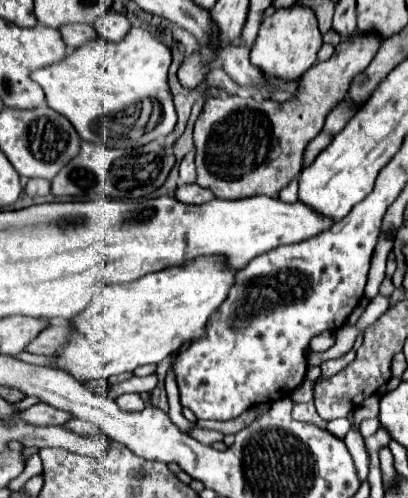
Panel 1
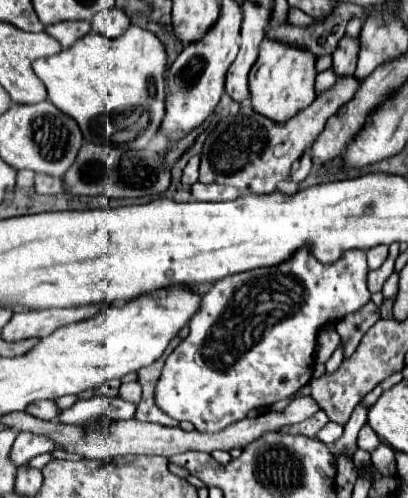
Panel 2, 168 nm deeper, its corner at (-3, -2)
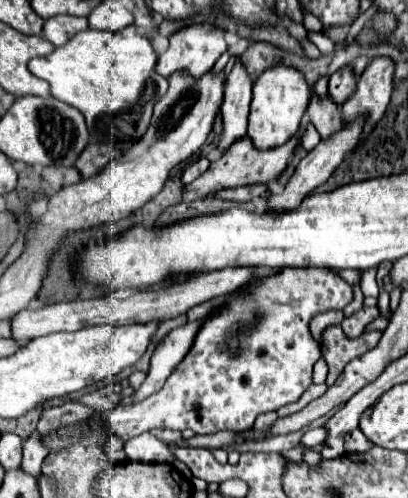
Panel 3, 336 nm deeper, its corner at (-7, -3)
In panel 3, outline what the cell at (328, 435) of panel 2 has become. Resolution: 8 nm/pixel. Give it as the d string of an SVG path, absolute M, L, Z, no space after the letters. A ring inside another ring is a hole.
M309 429L309 431L303 433L301 443L303 443L305 447L315 447L315 445L319 445L319 443L325 439L323 433L325 433L325 429Z

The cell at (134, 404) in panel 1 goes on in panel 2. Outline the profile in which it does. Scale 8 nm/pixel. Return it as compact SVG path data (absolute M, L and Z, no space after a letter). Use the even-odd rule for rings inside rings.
M129 382L129 384L121 384L119 388L119 396L127 402L135 402L139 404L141 402L141 386L139 382Z

